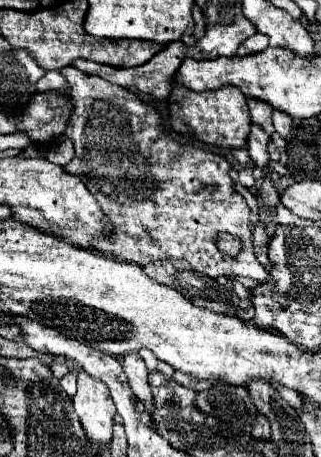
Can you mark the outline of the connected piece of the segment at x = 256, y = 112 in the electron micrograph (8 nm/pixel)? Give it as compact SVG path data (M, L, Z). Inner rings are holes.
M249 98L249 112L251 112L251 118L253 118L253 124L261 126L265 132L275 132L273 128L273 122L271 122L271 112L273 108L267 104L267 102L261 102L257 98Z

